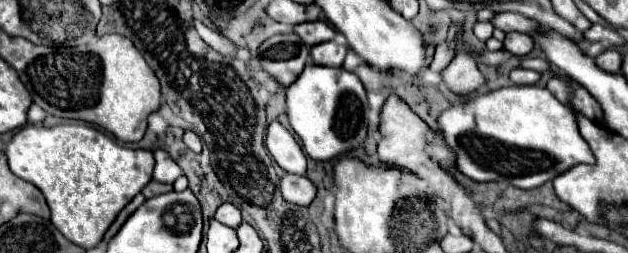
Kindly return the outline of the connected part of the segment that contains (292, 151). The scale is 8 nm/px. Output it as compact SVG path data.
M272 121L268 125L266 145L268 145L272 157L276 159L276 163L284 171L296 173L296 175L306 173L306 155L302 153L302 147L294 139L294 135L280 121Z

